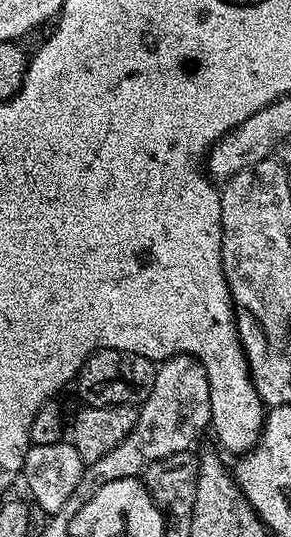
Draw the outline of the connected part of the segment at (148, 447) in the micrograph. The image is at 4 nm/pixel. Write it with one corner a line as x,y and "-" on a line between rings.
178,354
163,360
156,369
156,381
152,393
139,406
136,425
111,453
100,457
99,461
89,463
83,468
80,483
76,490
64,501
63,509
80,512
94,497
95,493
116,479
138,477
157,459
187,451
198,435
209,428
206,418
206,400
210,398
207,371
198,359
188,354

